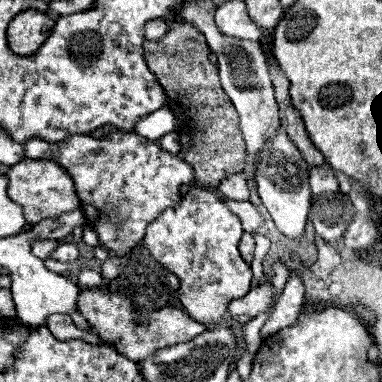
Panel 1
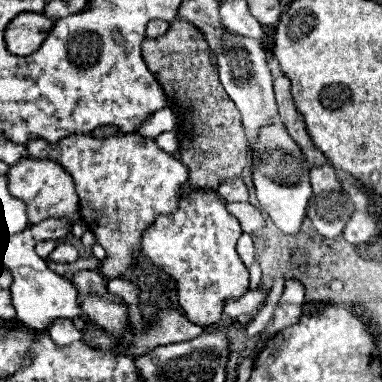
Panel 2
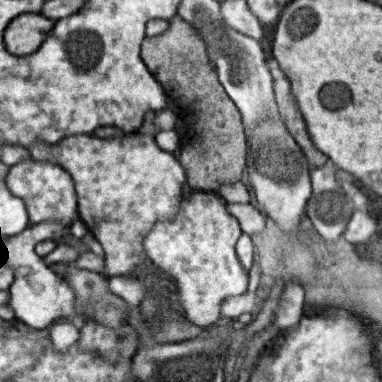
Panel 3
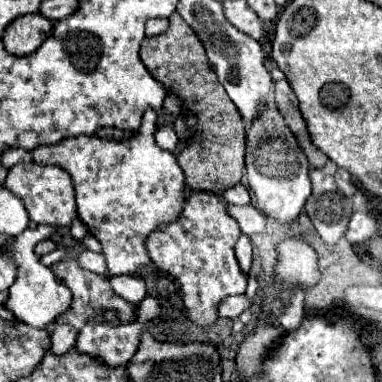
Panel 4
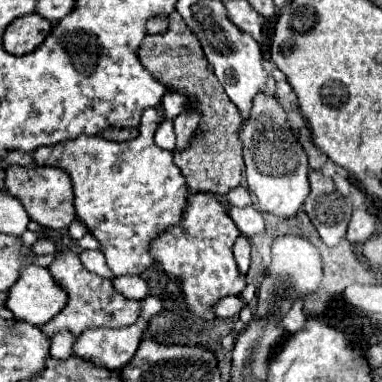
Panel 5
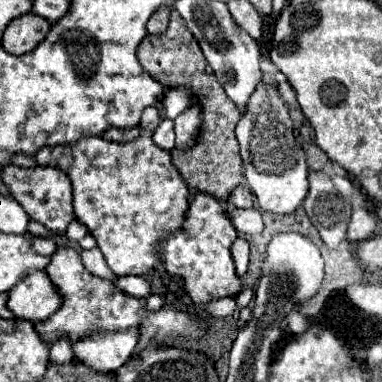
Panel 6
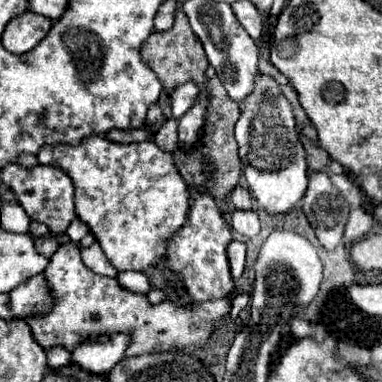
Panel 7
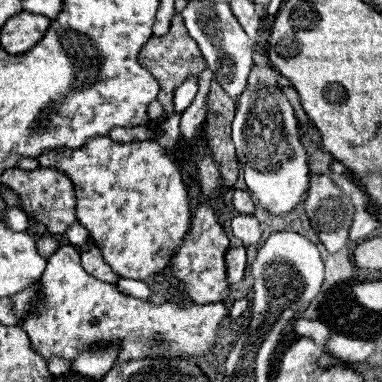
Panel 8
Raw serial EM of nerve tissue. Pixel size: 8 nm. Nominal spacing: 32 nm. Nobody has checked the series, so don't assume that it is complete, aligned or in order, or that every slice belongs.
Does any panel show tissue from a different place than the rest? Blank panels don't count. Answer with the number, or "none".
none

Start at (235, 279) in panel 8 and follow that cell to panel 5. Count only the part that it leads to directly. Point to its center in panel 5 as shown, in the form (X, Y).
(241, 249)

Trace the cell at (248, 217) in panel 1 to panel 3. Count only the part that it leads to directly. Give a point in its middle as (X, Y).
(252, 221)

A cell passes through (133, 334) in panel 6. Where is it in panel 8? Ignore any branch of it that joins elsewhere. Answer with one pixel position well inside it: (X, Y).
(92, 364)

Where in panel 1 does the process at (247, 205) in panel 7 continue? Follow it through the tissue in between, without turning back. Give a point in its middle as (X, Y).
(235, 189)

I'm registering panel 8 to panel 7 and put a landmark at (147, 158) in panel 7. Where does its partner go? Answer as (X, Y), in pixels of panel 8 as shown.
(150, 156)

